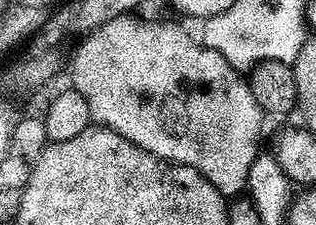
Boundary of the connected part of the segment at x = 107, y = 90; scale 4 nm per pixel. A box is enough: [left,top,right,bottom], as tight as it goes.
[68,16,264,200]

